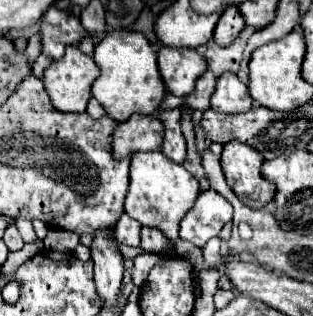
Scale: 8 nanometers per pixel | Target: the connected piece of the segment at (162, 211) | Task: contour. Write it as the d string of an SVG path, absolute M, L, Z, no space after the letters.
M137 152L131 158L131 172L129 172L129 190L127 190L127 198L125 198L125 212L135 218L137 222L141 222L143 226L153 226L159 228L169 240L175 242L175 252L183 258L189 258L195 266L195 272L199 276L199 284L201 284L201 298L213 298L215 290L217 290L217 280L219 280L219 272L217 270L201 270L203 264L203 254L201 248L191 246L189 242L179 240L177 232L179 232L179 222L183 220L183 216L191 210L191 206L195 204L195 198L199 196L199 182L183 168L183 164L173 162L171 158L167 158L163 152Z

